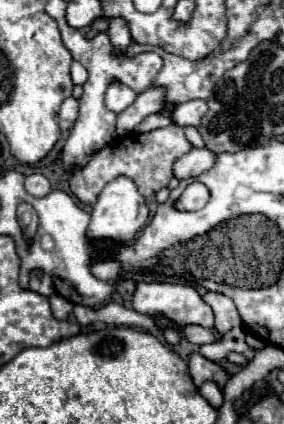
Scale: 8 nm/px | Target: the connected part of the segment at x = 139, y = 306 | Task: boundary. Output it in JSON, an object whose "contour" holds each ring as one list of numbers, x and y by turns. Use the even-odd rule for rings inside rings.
{"contour":[[137,282,133,308,141,314,161,312,175,322,213,328,213,310,203,296,187,284,173,282]]}

